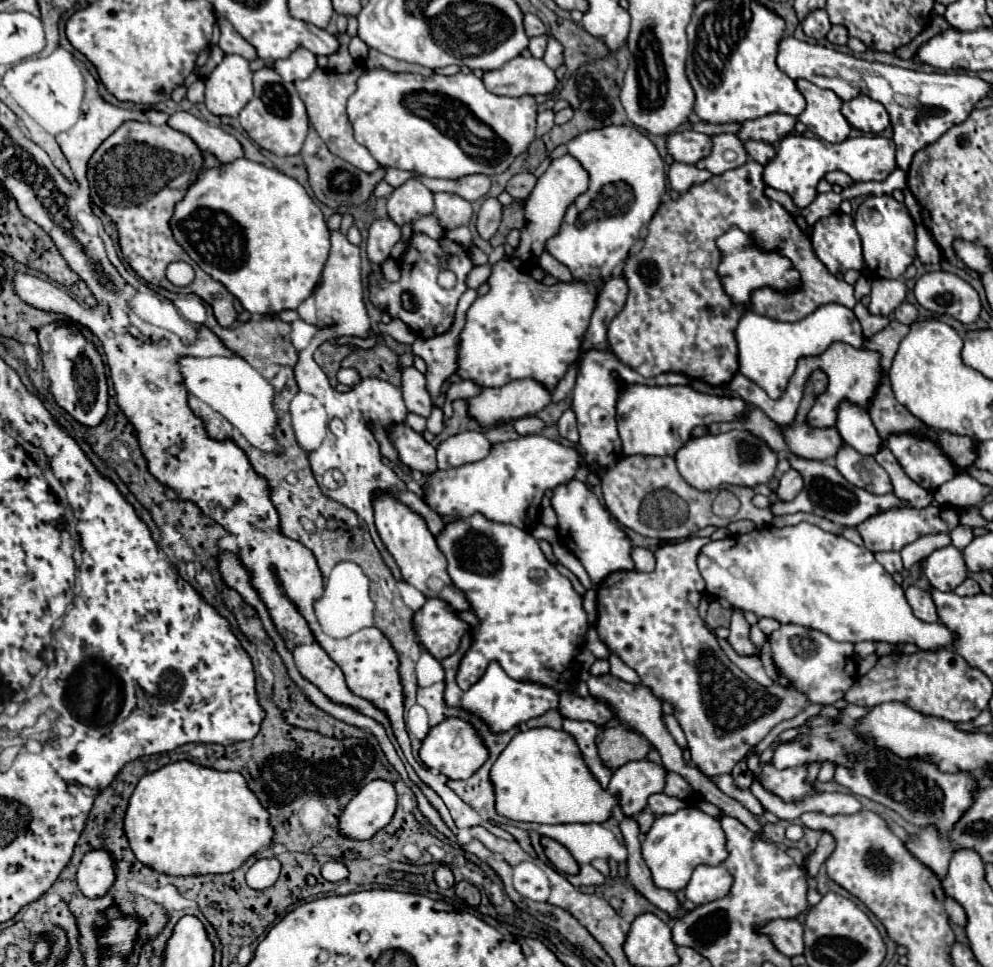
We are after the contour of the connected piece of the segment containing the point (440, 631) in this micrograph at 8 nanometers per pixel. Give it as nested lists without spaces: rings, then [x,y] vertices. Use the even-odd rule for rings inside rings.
[[[427,600],[425,606],[413,616],[413,630],[417,642],[433,658],[443,660],[457,652],[469,624],[459,620],[443,600]]]

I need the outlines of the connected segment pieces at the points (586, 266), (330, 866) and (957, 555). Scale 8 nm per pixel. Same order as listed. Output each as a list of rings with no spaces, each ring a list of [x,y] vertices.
[[[609,126],[601,130],[589,130],[573,138],[567,148],[569,154],[577,158],[589,172],[589,188],[567,208],[561,232],[547,242],[547,252],[565,264],[573,278],[587,282],[607,280],[611,270],[629,256],[631,248],[641,238],[641,232],[653,218],[653,212],[657,212],[661,200],[665,198],[665,164],[655,144],[635,126]]]
[[[331,860],[331,862],[327,862],[327,864],[323,866],[321,874],[323,874],[323,878],[329,880],[329,882],[339,882],[339,880],[345,880],[345,878],[349,876],[349,870],[347,870],[341,862]]]
[[[945,546],[935,550],[925,560],[925,576],[933,588],[941,592],[955,590],[967,578],[967,566],[963,554],[955,546]]]

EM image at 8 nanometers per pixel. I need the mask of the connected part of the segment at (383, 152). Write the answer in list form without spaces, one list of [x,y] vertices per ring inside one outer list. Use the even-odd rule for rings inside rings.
[[[375,68],[357,82],[357,92],[347,102],[347,114],[355,130],[355,140],[363,144],[381,166],[415,170],[429,178],[457,180],[467,174],[497,176],[505,172],[515,156],[525,152],[535,140],[537,102],[533,96],[493,96],[485,90],[481,78],[471,72],[425,78],[421,74],[393,74]]]

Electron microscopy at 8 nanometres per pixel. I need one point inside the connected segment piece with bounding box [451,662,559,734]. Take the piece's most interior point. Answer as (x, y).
(502, 702)

